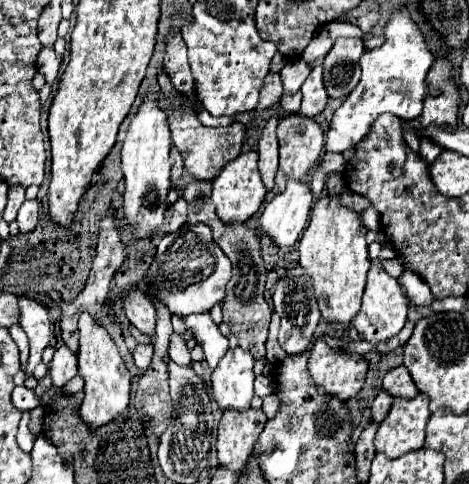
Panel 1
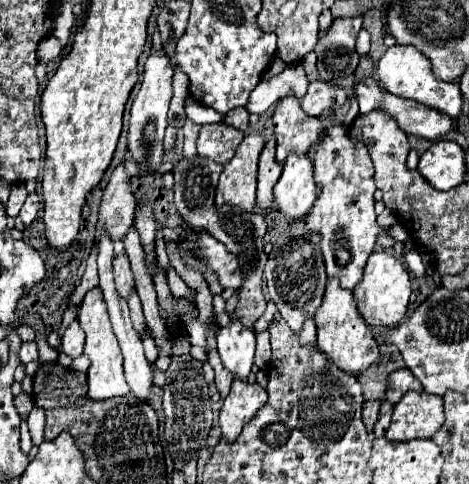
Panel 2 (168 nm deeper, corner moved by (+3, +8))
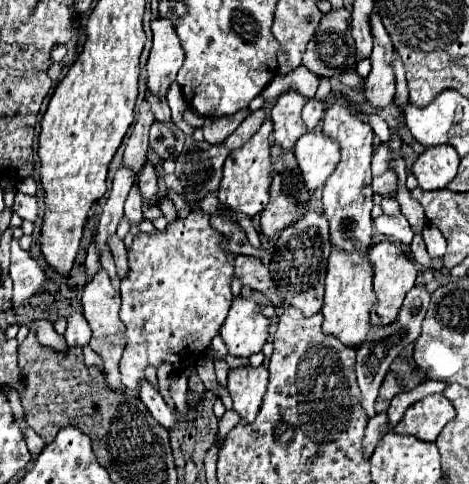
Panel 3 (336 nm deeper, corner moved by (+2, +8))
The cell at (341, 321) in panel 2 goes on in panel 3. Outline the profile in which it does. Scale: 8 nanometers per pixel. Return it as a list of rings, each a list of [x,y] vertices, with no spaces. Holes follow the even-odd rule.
[[[339,248],[331,250],[329,266],[327,266],[327,278],[325,278],[325,302],[321,308],[323,314],[323,332],[329,336],[335,336],[349,348],[359,348],[361,342],[365,342],[371,322],[369,322],[369,310],[377,304],[377,296],[371,286],[373,274],[369,268],[367,256],[347,256]]]

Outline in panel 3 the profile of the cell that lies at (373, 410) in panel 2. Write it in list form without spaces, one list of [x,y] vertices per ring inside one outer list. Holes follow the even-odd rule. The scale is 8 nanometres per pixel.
[[[387,374],[385,380],[383,380],[383,384],[381,384],[377,402],[375,402],[375,412],[377,412],[377,414],[379,414],[379,412],[385,412],[387,406],[389,406],[389,402],[391,402],[391,398],[393,398],[397,392],[401,392],[401,390],[403,390],[401,382],[399,382],[393,374]]]

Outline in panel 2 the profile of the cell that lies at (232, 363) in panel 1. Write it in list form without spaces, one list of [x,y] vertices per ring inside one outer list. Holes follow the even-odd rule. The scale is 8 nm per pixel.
[[[234,320],[218,330],[218,352],[220,358],[236,378],[246,380],[252,364],[254,364],[254,350],[256,350],[256,332],[246,328],[240,320]]]

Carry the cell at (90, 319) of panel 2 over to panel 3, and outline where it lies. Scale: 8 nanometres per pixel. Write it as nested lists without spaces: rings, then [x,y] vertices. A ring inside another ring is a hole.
[[[97,272],[85,286],[83,292],[83,316],[87,318],[93,336],[89,346],[103,358],[103,376],[107,382],[109,390],[117,390],[123,392],[123,384],[121,384],[121,372],[119,372],[119,360],[125,348],[125,324],[119,318],[119,306],[121,306],[121,298],[119,298],[119,290],[111,288],[109,276],[105,276],[105,272]]]

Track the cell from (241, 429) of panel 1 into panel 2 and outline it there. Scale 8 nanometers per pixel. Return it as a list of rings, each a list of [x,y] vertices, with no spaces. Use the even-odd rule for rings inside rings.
[[[234,380],[232,390],[220,410],[222,436],[228,442],[236,440],[244,424],[248,424],[252,416],[256,416],[256,412],[266,404],[266,400],[268,400],[268,392],[258,382]]]

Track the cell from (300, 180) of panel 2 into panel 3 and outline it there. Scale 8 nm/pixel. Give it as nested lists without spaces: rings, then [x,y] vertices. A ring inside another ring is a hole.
[[[311,130],[305,136],[301,136],[293,148],[301,180],[305,184],[305,190],[313,194],[315,190],[323,188],[327,178],[331,176],[333,168],[339,160],[339,148],[333,140],[323,136],[323,132]]]

